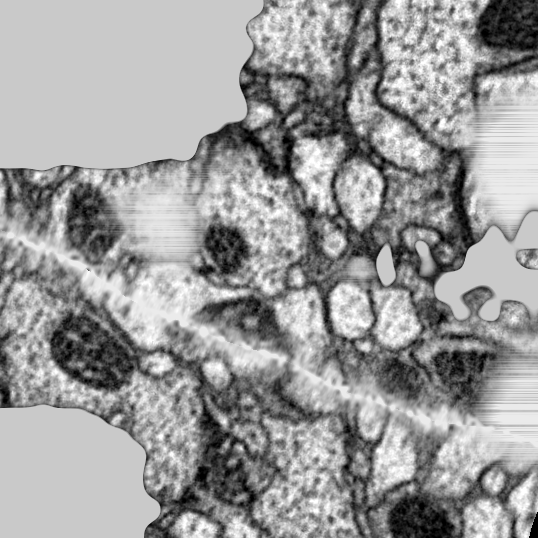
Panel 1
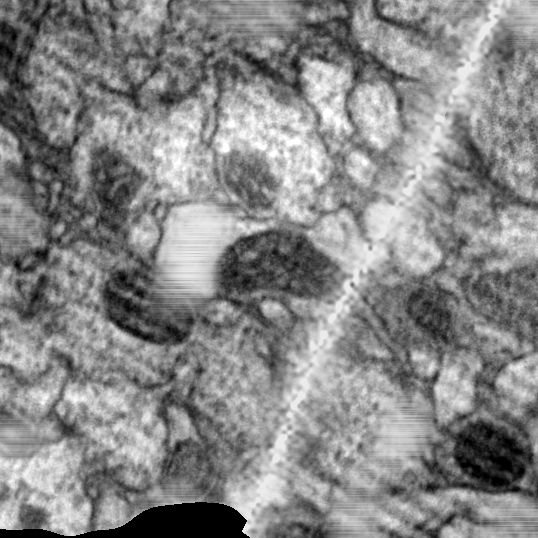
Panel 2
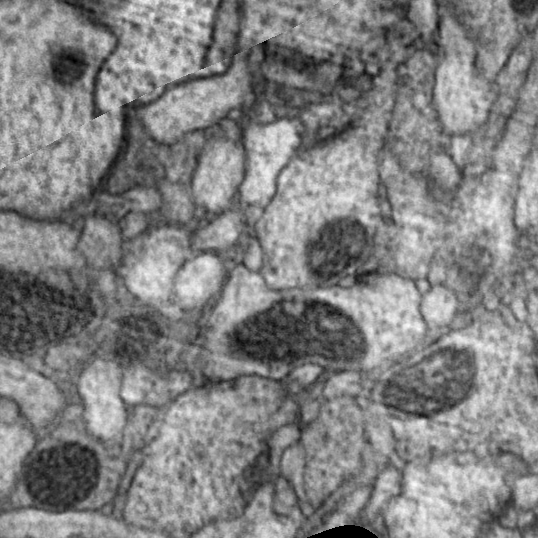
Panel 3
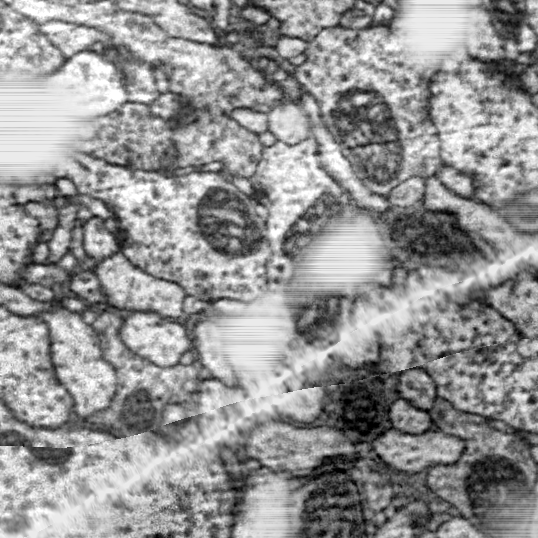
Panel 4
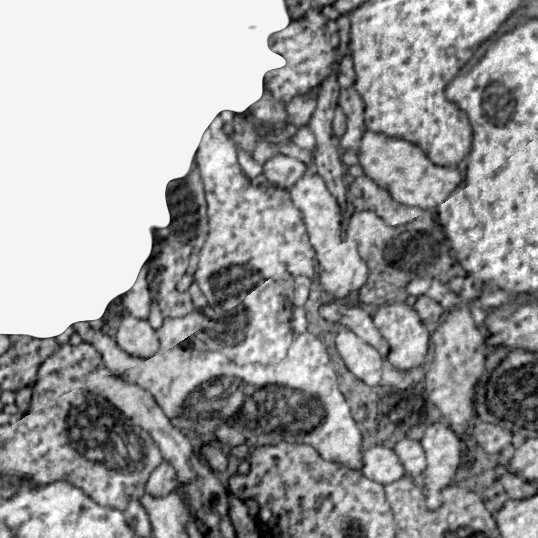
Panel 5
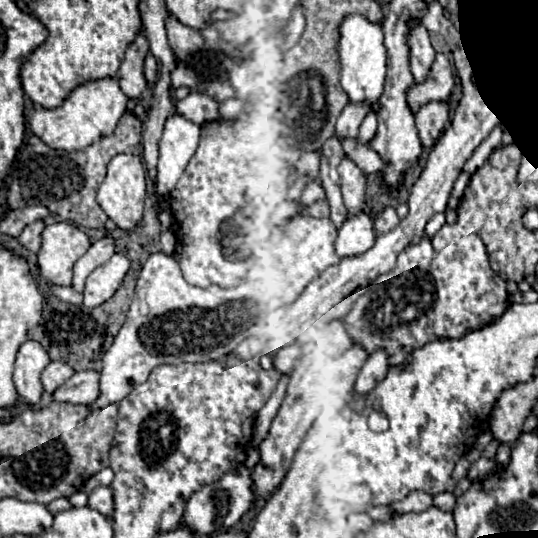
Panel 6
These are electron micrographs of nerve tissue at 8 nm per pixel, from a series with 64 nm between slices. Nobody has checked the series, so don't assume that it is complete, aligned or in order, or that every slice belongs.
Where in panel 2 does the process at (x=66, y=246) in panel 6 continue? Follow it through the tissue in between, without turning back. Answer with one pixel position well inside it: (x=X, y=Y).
(x=418, y=253)

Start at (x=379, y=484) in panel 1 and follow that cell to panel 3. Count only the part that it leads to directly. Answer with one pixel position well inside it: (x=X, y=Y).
(x=99, y=385)

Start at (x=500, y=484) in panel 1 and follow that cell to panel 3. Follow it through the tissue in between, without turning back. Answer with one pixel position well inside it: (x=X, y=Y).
(x=7, y=409)

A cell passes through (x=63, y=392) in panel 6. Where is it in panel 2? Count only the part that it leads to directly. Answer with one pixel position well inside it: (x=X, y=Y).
(x=364, y=338)

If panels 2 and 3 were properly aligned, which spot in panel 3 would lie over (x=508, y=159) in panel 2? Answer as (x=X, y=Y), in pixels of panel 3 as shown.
(x=74, y=180)

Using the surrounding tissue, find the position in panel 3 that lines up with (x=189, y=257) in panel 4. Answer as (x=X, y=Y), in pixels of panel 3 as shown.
(x=300, y=211)

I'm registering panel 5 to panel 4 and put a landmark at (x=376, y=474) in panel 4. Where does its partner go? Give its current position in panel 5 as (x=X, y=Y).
(x=467, y=436)

